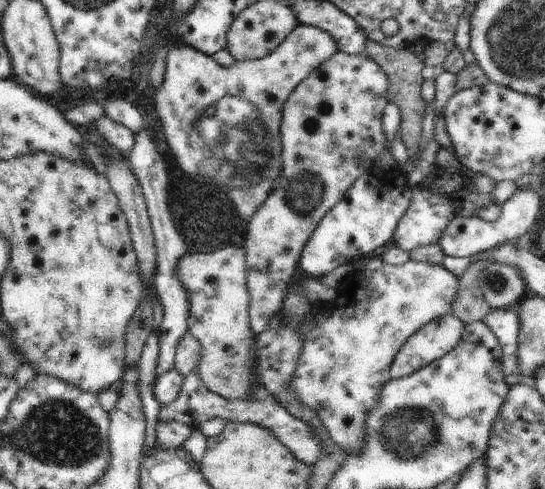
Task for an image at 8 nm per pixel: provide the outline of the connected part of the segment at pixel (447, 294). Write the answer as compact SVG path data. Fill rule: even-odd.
M411 260L403 266L384 265L379 270L350 272L337 286L336 298L324 305L326 314L315 314L316 308L313 306L305 318L307 322L301 326L305 334L303 350L295 374L285 386L286 393L299 398L303 405L318 414L333 442L341 446L347 456L357 454L367 442L367 416L377 404L383 386L391 379L390 366L401 346L425 324L451 313L458 286L459 278L445 267Z

